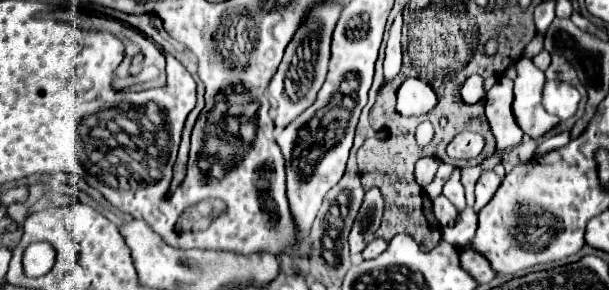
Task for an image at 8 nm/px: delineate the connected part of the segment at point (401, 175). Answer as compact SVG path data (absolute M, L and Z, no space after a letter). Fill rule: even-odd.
M386 106L386 114L382 114L380 120L384 120L384 130L388 132L388 136L384 140L378 138L368 138L362 148L358 150L358 166L360 166L360 180L364 191L369 190L372 186L376 186L382 192L385 208L384 218L382 218L382 226L378 228L376 236L384 238L386 242L398 234L398 232L406 232L410 234L422 250L432 250L438 242L440 242L440 226L434 218L434 214L430 212L430 204L426 204L424 200L428 198L426 194L422 194L422 188L417 184L414 178L414 164L424 156L438 156L442 158L442 152L428 152L428 148L424 148L424 152L416 146L414 142L414 130L416 126L424 120L432 120L434 122L434 112L430 110L426 116L402 116L394 110L394 106Z

